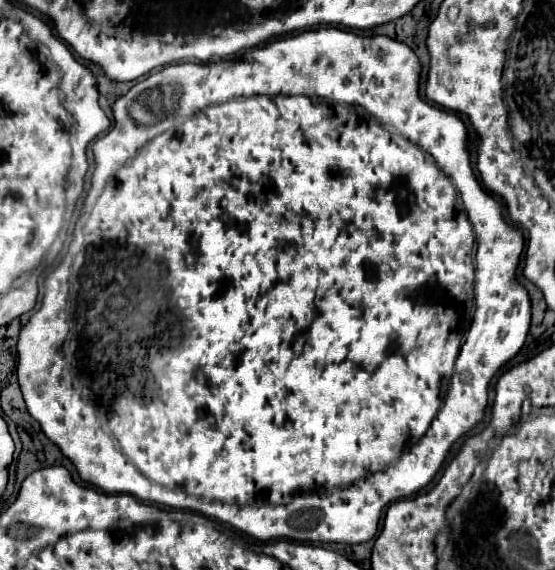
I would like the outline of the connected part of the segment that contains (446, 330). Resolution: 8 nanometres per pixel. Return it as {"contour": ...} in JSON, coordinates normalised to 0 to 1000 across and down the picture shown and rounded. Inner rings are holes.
{"contour":[[[582,47],[582,51],[560,51],[560,54],[546,54],[546,58],[535,58],[535,61],[528,61],[528,65],[514,65],[514,68],[492,68],[492,72],[485,72],[485,75],[477,75],[477,82],[474,82],[474,79],[470,79],[470,82],[463,82],[463,86],[456,86],[456,89],[449,89],[449,93],[445,93],[445,96],[438,96],[438,100],[434,100],[434,107],[431,107],[431,104],[409,104],[409,107],[387,107],[387,111],[326,111],[326,114],[301,114],[301,118],[294,118],[294,121],[290,121],[290,125],[283,125],[283,128],[276,128],[276,132],[268,132],[268,135],[265,135],[265,139],[258,139],[258,142],[254,142],[254,146],[247,146],[247,149],[243,149],[243,153],[240,153],[240,156],[236,156],[236,160],[232,160],[232,163],[229,163],[229,167],[222,167],[222,170],[214,170],[214,174],[211,174],[211,181],[207,181],[207,184],[204,184],[204,198],[207,198],[207,223],[200,223],[200,226],[196,226],[196,230],[193,230],[193,233],[189,233],[189,237],[186,237],[186,240],[178,240],[178,244],[175,244],[175,247],[171,247],[171,254],[168,254],[168,272],[171,272],[171,300],[168,300],[168,325],[164,325],[164,328],[162,328],[162,332],[160,332],[160,335],[159,335],[159,339],[157,339],[157,342],[155,342],[155,346],[153,346],[153,349],[151,349],[151,360],[150,360],[150,365],[148,365],[148,368],[146,368],[146,374],[144,374],[144,377],[142,377],[142,382],[141,382],[141,384],[139,384],[139,388],[137,388],[137,391],[135,391],[135,398],[133,398],[133,402],[132,402],[132,407],[130,407],[130,411],[132,411],[132,419],[130,419],[130,425],[128,425],[128,426],[126,426],[126,432],[124,432],[124,437],[123,437],[123,442],[121,442],[121,444],[119,444],[119,447],[117,447],[117,449],[115,449],[115,453],[114,453],[114,454],[112,454],[112,458],[110,458],[110,460],[108,460],[108,463],[110,463],[110,465],[106,465],[106,468],[103,468],[103,470],[99,470],[99,472],[97,472],[97,474],[95,474],[95,475],[92,475],[92,477],[90,477],[90,479],[88,479],[88,481],[86,481],[86,484],[85,484],[85,493],[81,493],[81,521],[77,521],[77,535],[74,535],[74,542],[70,542],[70,546],[67,546],[67,549],[59,549],[59,553],[56,553],[56,560],[52,560],[52,567],[49,567],[49,570],[45,570],[45,574],[41,574],[41,577],[38,577],[38,588],[34,588],[34,602],[31,602],[31,616],[34,616],[34,632],[32,632],[32,640],[31,640],[31,660],[32,660],[32,670],[34,670],[34,677],[36,677],[36,682],[38,682],[38,686],[41,686],[41,700],[43,700],[43,704],[45,704],[45,711],[49,711],[49,718],[52,718],[52,725],[56,725],[56,732],[59,732],[59,735],[63,735],[63,739],[70,739],[70,742],[74,742],[74,753],[77,753],[77,760],[81,760],[81,763],[85,763],[85,767],[88,767],[88,770],[92,770],[92,774],[95,774],[95,777],[99,777],[99,781],[103,781],[103,784],[106,784],[106,788],[110,788],[110,791],[114,791],[114,798],[121,798],[121,802],[124,802],[124,805],[128,805],[128,809],[132,809],[132,812],[135,812],[135,819],[139,819],[139,826],[142,826],[142,833],[146,833],[146,840],[150,840],[150,844],[160,844],[160,847],[168,847],[168,851],[175,851],[175,854],[177,854],[177,856],[178,856],[178,858],[180,858],[180,860],[186,860],[186,861],[187,861],[187,863],[193,863],[193,865],[211,865],[211,861],[207,861],[207,854],[214,854],[214,865],[229,865],[229,868],[240,868],[240,872],[247,872],[247,875],[254,875],[254,879],[276,879],[276,882],[290,882],[290,886],[297,886],[297,888],[301,888],[301,889],[310,889],[310,891],[315,891],[315,893],[341,893],[341,895],[344,895],[344,896],[359,896],[359,900],[366,900],[366,904],[377,904],[377,907],[387,907],[387,911],[395,911],[395,914],[402,914],[402,918],[413,918],[413,921],[420,921],[420,925],[427,925],[427,928],[431,928],[431,932],[438,932],[438,935],[445,935],[445,939],[452,939],[452,942],[459,942],[459,946],[470,946],[470,949],[488,949],[488,946],[521,946],[521,949],[539,949],[539,953],[625,953],[625,956],[640,956],[640,953],[658,953],[658,949],[665,949],[665,946],[668,946],[668,942],[672,942],[672,939],[676,939],[676,932],[679,932],[679,914],[683,914],[683,900],[686,900],[686,896],[690,896],[690,889],[694,889],[694,886],[701,886],[701,882],[708,882],[708,879],[719,879],[719,875],[730,875],[730,872],[737,872],[737,868],[744,868],[744,865],[751,865],[751,861],[755,861],[755,858],[759,858],[759,854],[766,854],[766,851],[769,851],[769,847],[773,847],[773,844],[777,844],[777,840],[780,840],[780,837],[784,837],[784,830],[787,830],[787,826],[791,826],[791,819],[795,819],[795,816],[798,816],[798,809],[802,809],[802,798],[805,798],[805,791],[809,791],[809,784],[813,784],[813,781],[816,781],[816,777],[820,777],[820,770],[823,770],[823,767],[831,767],[831,763],[834,763],[834,760],[841,760],[841,756],[845,756],[845,753],[852,753],[852,749],[856,749],[856,746],[859,746],[859,742],[863,742],[863,739],[867,739],[867,735],[870,735],[870,721],[874,721],[874,711],[877,711],[877,675],[881,675],[881,668],[885,668],[885,661],[888,661],[888,658],[892,658],[892,651],[895,651],[895,647],[899,647],[899,644],[903,644],[903,640],[906,640],[906,637],[910,637],[910,633],[917,633],[917,630],[921,630],[921,626],[924,626],[924,623],[928,623],[928,619],[932,619],[932,616],[935,616],[935,612],[939,612],[939,609],[942,609],[942,602],[946,602],[946,591],[950,591],[950,581],[953,581],[953,567],[957,567],[957,532],[953,532],[953,518],[950,518],[950,511],[946,511],[946,507],[942,507],[942,504],[939,504],[939,500],[935,500],[935,496],[932,496],[932,489],[928,489],[928,475],[932,475],[932,465],[935,465],[935,451],[939,451],[939,444],[942,444],[942,412],[939,412],[939,405],[935,405],[935,402],[928,402],[928,398],[924,398],[924,395],[917,395],[917,391],[914,391],[914,388],[910,388],[910,384],[906,384],[906,377],[903,377],[903,360],[899,360],[899,356],[895,356],[895,353],[892,353],[892,349],[888,349],[888,346],[881,346],[881,339],[874,339],[874,335],[870,335],[870,332],[867,332],[867,325],[863,325],[863,318],[859,318],[859,314],[856,314],[856,304],[852,304],[852,296],[849,296],[849,286],[845,286],[845,268],[841,268],[841,258],[838,258],[838,251],[841,251],[841,226],[838,226],[838,216],[834,216],[834,212],[831,212],[831,205],[827,205],[827,202],[823,202],[823,198],[813,198],[813,195],[802,195],[802,191],[793,191],[793,189],[791,189],[791,188],[787,188],[787,186],[784,186],[784,184],[778,184],[778,182],[775,182],[775,181],[766,181],[766,177],[759,177],[759,174],[755,174],[755,167],[751,167],[751,156],[755,156],[755,121],[759,121],[759,118],[755,118],[755,104],[751,104],[751,96],[748,96],[748,93],[744,93],[744,89],[741,89],[741,86],[737,86],[737,82],[733,82],[733,79],[730,79],[730,75],[719,75],[719,72],[712,72],[712,68],[701,68],[701,65],[694,65],[694,61],[679,61],[679,65],[650,65],[650,61],[640,61],[640,58],[632,58],[632,54],[618,54],[618,51],[607,51],[607,47]],[[305,181],[308,181],[308,184],[312,184],[312,191],[315,191],[315,195],[308,195],[308,198],[305,198],[305,202],[308,202],[308,205],[312,205],[312,209],[315,209],[315,219],[312,219],[312,223],[305,223],[305,216],[301,216],[301,184],[305,184]],[[852,423],[856,423],[856,553],[852,553],[852,560],[849,560],[849,574],[845,574],[845,581],[841,581],[841,591],[838,591],[838,602],[834,602],[834,609],[831,609],[831,577],[834,577],[834,556],[838,556],[838,546],[845,546],[845,539],[838,539],[838,535],[849,535],[849,525],[852,525],[852,514],[849,514],[849,507],[852,507],[852,451],[849,451],[849,444],[852,444]],[[135,486],[139,486],[139,507],[135,507],[135,514],[132,514],[132,507],[128,507],[128,514],[126,514],[126,493],[128,493],[128,491],[130,491],[130,489],[132,489],[132,488],[135,488]],[[126,570],[128,570],[128,588],[124,588],[124,626],[128,626],[128,640],[132,640],[132,647],[135,647],[135,661],[139,661],[139,672],[142,672],[142,686],[146,686],[146,693],[150,693],[150,700],[157,700],[157,704],[160,704],[160,707],[153,707],[153,704],[150,704],[150,700],[146,700],[146,693],[142,693],[142,689],[139,689],[139,686],[135,686],[135,682],[132,682],[132,672],[130,672],[130,667],[132,667],[132,658],[130,658],[130,654],[128,654],[128,649],[126,649],[126,647],[128,647],[128,642],[126,642],[126,639],[124,639],[124,635],[123,635],[123,633],[117,633],[117,619],[114,619],[114,609],[110,609],[110,605],[114,605],[114,602],[115,602],[115,598],[117,598],[117,596],[119,596],[119,593],[121,593],[121,588],[123,588],[123,584],[124,584],[124,581],[126,581]],[[177,721],[178,721],[178,725],[184,725],[184,726],[186,726],[186,728],[184,728],[184,732],[187,732],[187,730],[189,730],[189,732],[193,732],[193,737],[191,737],[191,733],[184,733],[184,735],[182,735],[182,733],[180,733],[180,737],[178,737],[178,735],[175,735],[175,725],[177,725]]]}

